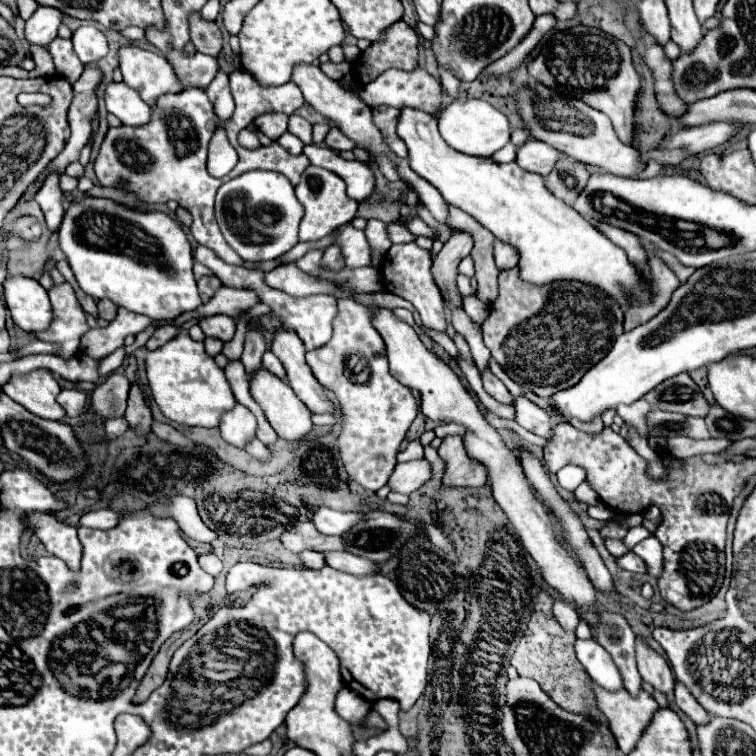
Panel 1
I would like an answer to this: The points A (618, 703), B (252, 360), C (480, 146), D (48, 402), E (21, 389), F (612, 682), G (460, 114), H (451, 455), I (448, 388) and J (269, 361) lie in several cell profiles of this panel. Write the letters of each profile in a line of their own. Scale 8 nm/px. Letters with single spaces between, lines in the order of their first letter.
A
B
C G
D E
F
H
I
J

